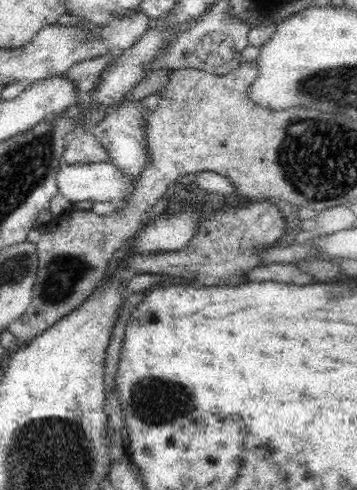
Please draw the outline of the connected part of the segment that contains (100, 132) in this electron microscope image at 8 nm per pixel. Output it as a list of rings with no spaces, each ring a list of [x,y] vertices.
[[[128,100],[124,104],[120,104],[118,108],[114,108],[102,120],[100,120],[91,132],[96,136],[96,139],[108,151],[110,162],[118,167],[126,176],[139,179],[142,170],[148,164],[149,150],[145,140],[145,132],[142,124],[150,112],[149,108],[145,107],[143,100]]]

